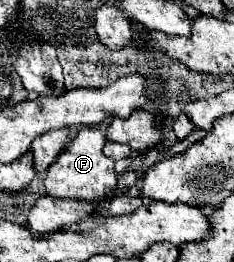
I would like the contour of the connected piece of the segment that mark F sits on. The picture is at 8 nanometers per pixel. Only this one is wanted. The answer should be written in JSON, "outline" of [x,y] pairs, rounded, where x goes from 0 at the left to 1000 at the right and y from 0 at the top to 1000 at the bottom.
{"outline":[[[359,485],[333,500],[333,515],[299,538],[291,561],[256,576],[239,615],[197,653],[197,737],[222,752],[299,752],[299,760],[359,760],[393,767],[410,790],[427,790],[470,729],[496,706],[496,660],[487,660],[487,615],[462,607],[436,584],[436,561],[453,546],[453,523],[427,492]]]}

